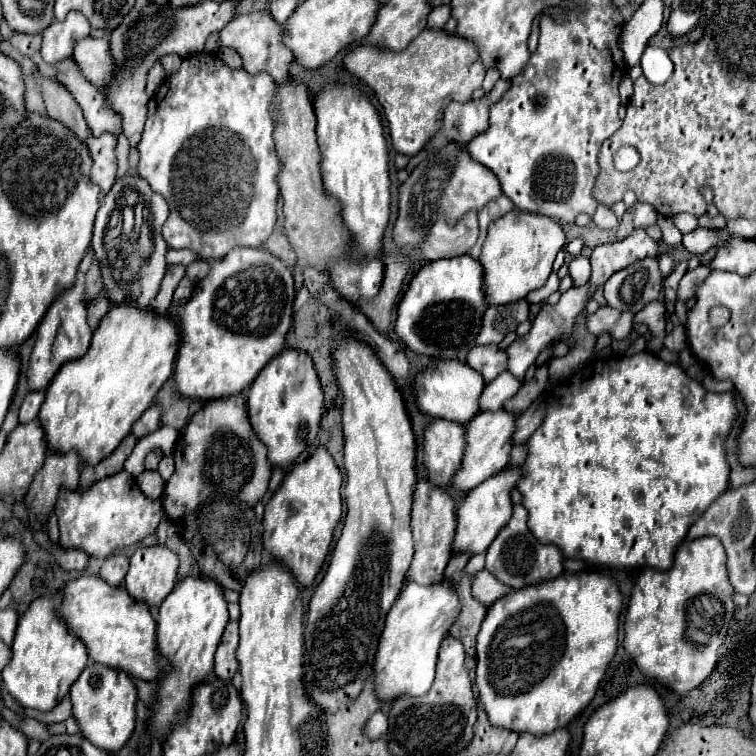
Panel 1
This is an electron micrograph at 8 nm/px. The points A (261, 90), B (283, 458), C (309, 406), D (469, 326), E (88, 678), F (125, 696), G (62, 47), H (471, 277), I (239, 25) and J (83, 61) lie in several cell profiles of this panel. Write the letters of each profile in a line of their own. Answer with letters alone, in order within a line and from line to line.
A
B C
D H
E F
G
I
J

